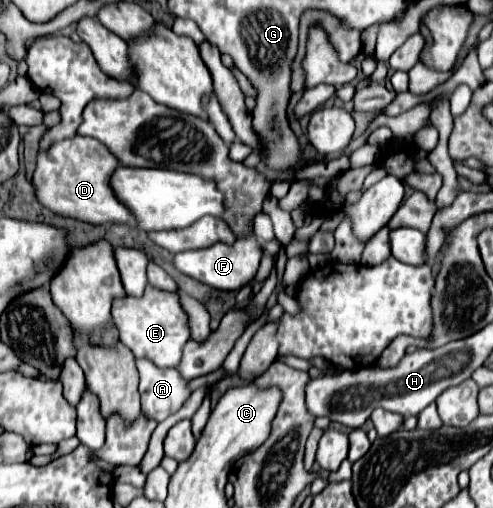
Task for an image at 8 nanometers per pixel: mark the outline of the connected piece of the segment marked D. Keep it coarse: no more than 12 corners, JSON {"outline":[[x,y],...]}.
{"outline":[[92,137],[36,157],[38,201],[92,225],[138,227],[114,197],[120,165]]}

